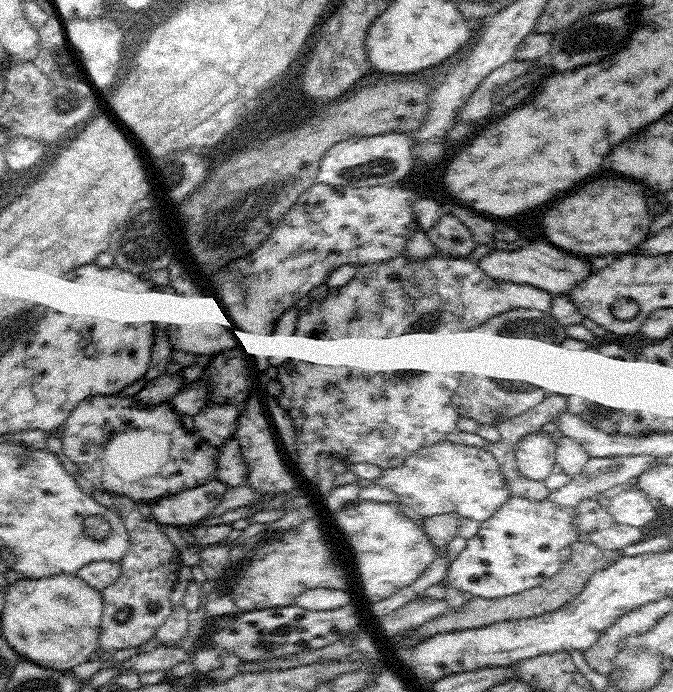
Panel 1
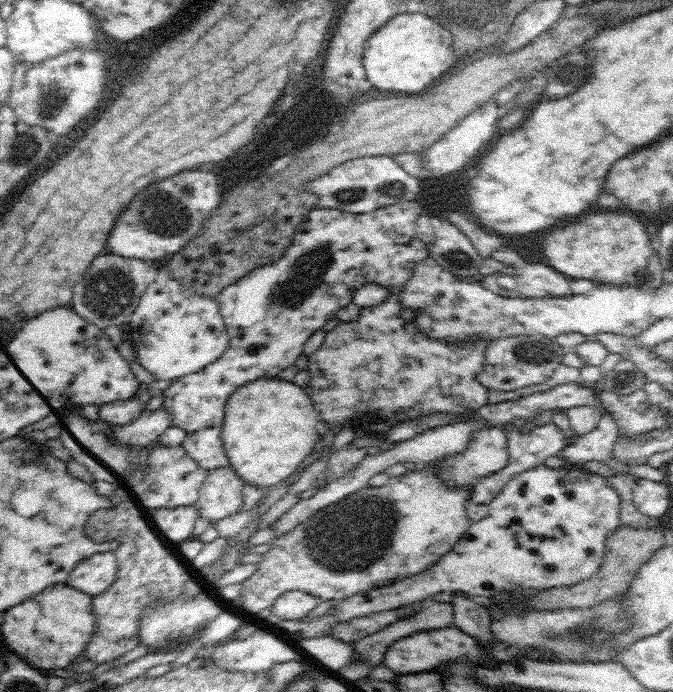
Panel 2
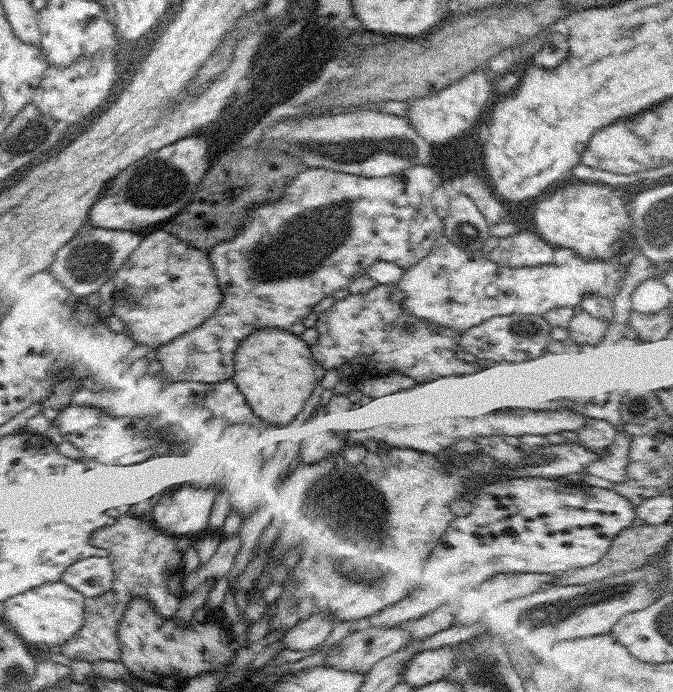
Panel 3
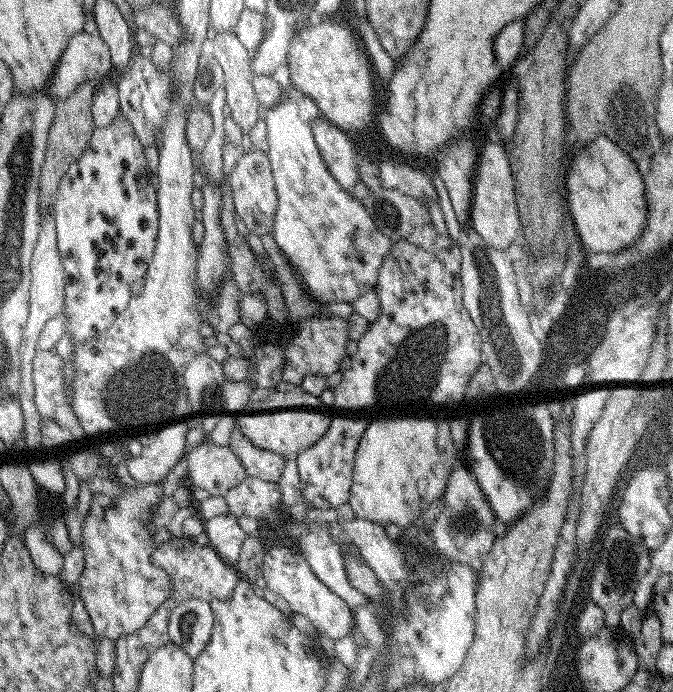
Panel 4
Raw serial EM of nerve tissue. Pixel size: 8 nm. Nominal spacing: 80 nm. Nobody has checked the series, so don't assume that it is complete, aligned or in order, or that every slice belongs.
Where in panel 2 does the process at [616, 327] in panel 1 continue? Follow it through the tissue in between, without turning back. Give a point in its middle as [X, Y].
[450, 308]

